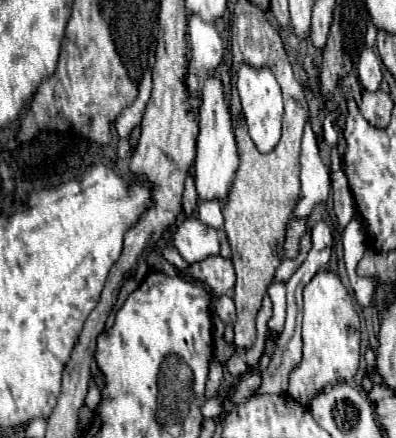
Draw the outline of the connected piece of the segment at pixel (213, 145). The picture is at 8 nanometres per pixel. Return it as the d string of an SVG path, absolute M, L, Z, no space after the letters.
M205 77L203 87L201 87L201 99L203 105L199 109L199 139L197 139L197 159L195 159L195 185L197 185L197 195L201 201L211 201L217 199L225 203L229 195L229 187L233 183L233 175L239 165L239 155L237 155L237 145L235 145L235 135L231 127L231 115L229 107L225 103L223 87L221 81L213 77Z

